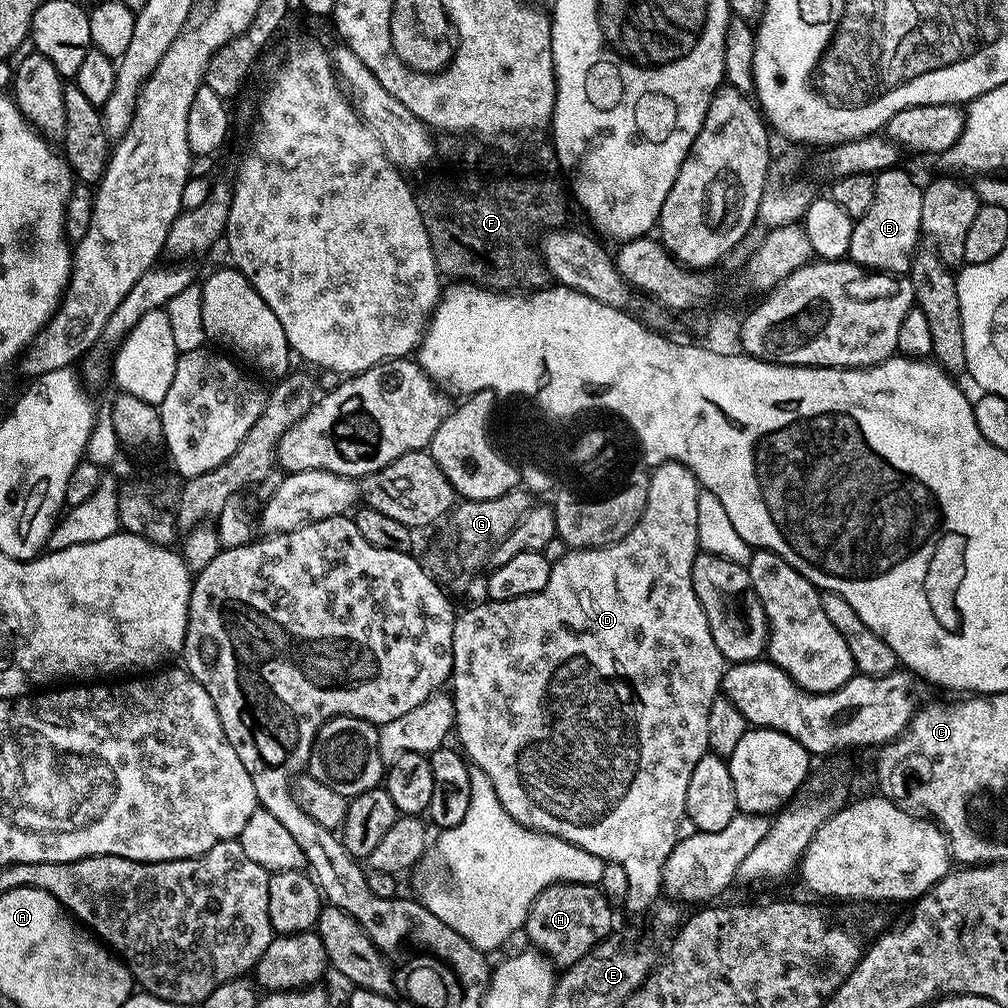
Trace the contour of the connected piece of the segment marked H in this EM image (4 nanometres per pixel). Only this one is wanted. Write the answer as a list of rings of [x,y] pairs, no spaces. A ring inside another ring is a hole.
[[[566,882],[565,884],[552,884],[534,902],[528,911],[528,921],[523,926],[523,935],[528,935],[528,940],[533,949],[543,952],[557,969],[563,970],[581,960],[596,944],[600,944],[613,935],[612,912],[614,905],[604,897],[604,893],[594,884],[579,884]]]

